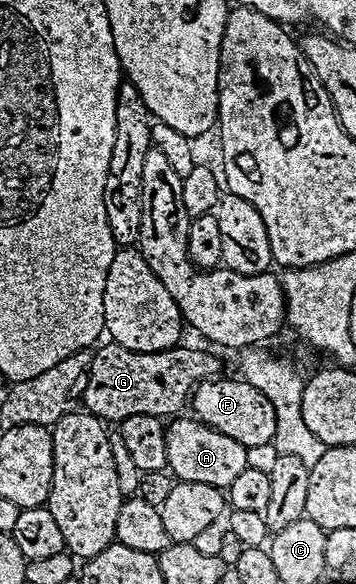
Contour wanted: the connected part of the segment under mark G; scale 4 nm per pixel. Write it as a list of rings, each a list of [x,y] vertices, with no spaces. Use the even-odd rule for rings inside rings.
[[[113,341],[103,342],[94,351],[90,373],[86,377],[86,390],[82,392],[81,402],[85,410],[103,421],[121,421],[136,417],[136,413],[177,416],[185,403],[187,406],[194,388],[205,379],[215,378],[219,374],[218,359],[213,355],[213,350],[201,351],[198,347],[186,346],[179,345],[156,353],[140,353],[124,349]]]

